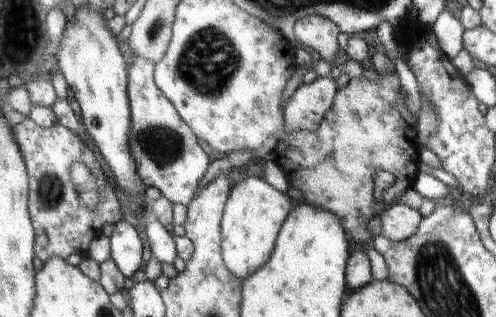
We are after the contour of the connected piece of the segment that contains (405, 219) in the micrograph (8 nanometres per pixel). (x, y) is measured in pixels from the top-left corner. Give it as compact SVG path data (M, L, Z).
M401 203L389 205L381 214L382 235L392 241L404 241L421 226L419 211Z

